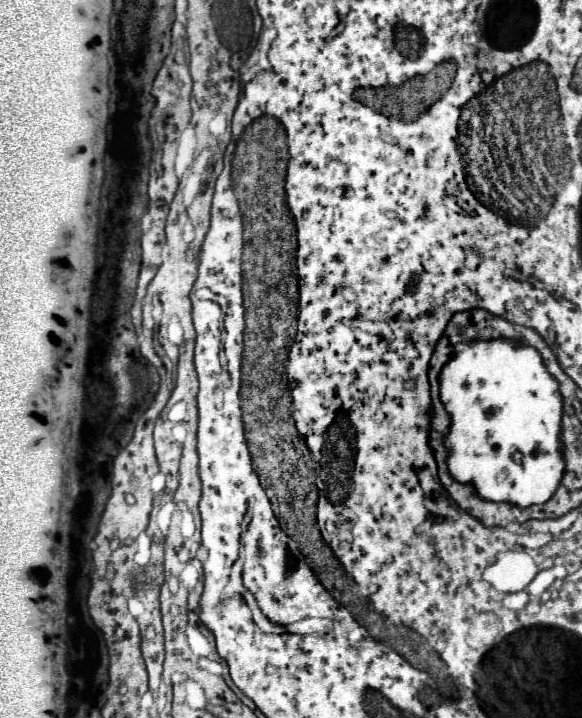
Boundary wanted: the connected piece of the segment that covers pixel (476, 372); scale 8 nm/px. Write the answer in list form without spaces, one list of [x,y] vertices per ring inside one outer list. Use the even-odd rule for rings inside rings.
[[[474,339],[454,345],[452,357],[438,373],[440,401],[450,415],[450,429],[444,435],[450,477],[462,485],[474,485],[484,501],[512,503],[518,507],[542,505],[558,489],[564,477],[562,453],[562,393],[560,383],[548,373],[542,355],[526,341]]]

